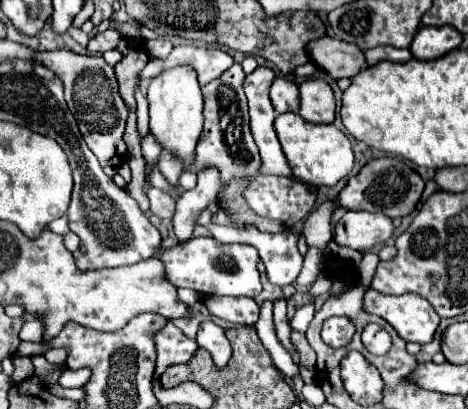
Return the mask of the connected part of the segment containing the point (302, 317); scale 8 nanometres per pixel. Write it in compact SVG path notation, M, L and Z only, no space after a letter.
M305 304L305 306L301 306L297 312L295 312L295 318L291 320L291 326L295 328L295 330L299 330L299 332L305 332L307 330L307 326L309 326L309 322L311 322L311 318L313 318L313 314L315 314L314 304Z

